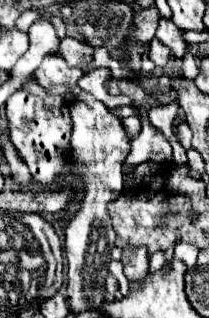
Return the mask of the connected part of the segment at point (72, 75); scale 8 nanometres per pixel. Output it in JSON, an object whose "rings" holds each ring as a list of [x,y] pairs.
{"rings":[[[48,55],[48,57],[44,57],[42,65],[36,71],[36,81],[42,87],[50,87],[50,85],[56,85],[56,83],[74,85],[74,83],[78,83],[78,79],[82,77],[82,71],[86,67],[92,67],[92,63],[82,63],[78,67],[68,67],[64,57]]]}

